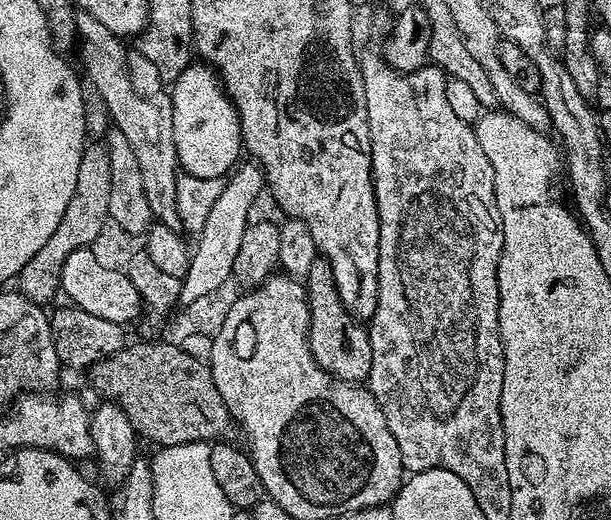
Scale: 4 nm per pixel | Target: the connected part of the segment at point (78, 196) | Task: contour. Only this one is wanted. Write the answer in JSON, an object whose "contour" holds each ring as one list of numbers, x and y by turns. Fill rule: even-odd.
{"contour":[[87,142,80,157,80,169,76,172,76,190,72,193,72,201,68,201,68,209,64,209,64,217,60,217,60,225,56,225,52,237,44,241,44,245,24,265,24,269,16,276,17,290,27,295,33,303,46,305,46,302,58,295,61,288,61,269,66,260,81,247,89,248,96,241,97,233,110,218,109,198,112,190,112,176,108,161,108,149,105,142]]}

